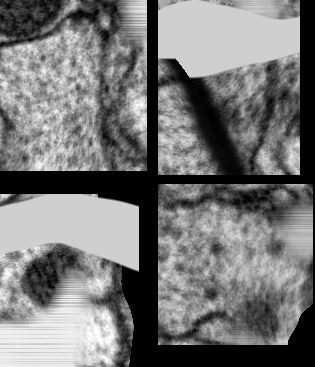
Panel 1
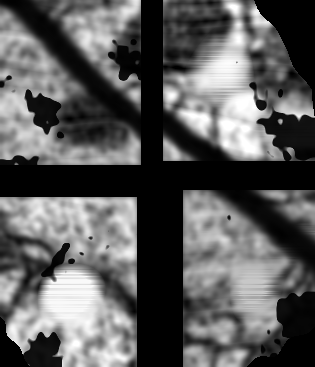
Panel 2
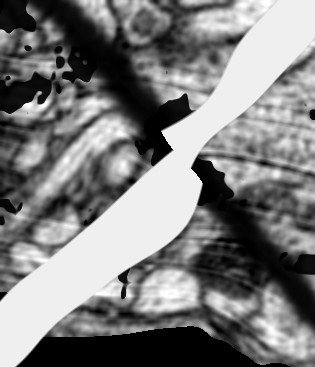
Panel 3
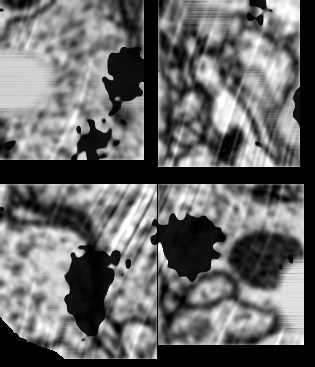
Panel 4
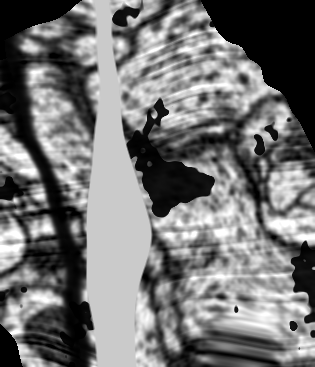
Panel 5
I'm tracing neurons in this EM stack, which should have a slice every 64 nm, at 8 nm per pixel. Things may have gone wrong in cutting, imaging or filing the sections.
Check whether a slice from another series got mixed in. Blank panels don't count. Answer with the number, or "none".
none

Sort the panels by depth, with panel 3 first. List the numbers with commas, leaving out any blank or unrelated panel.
3, 1, 5, 4, 2

